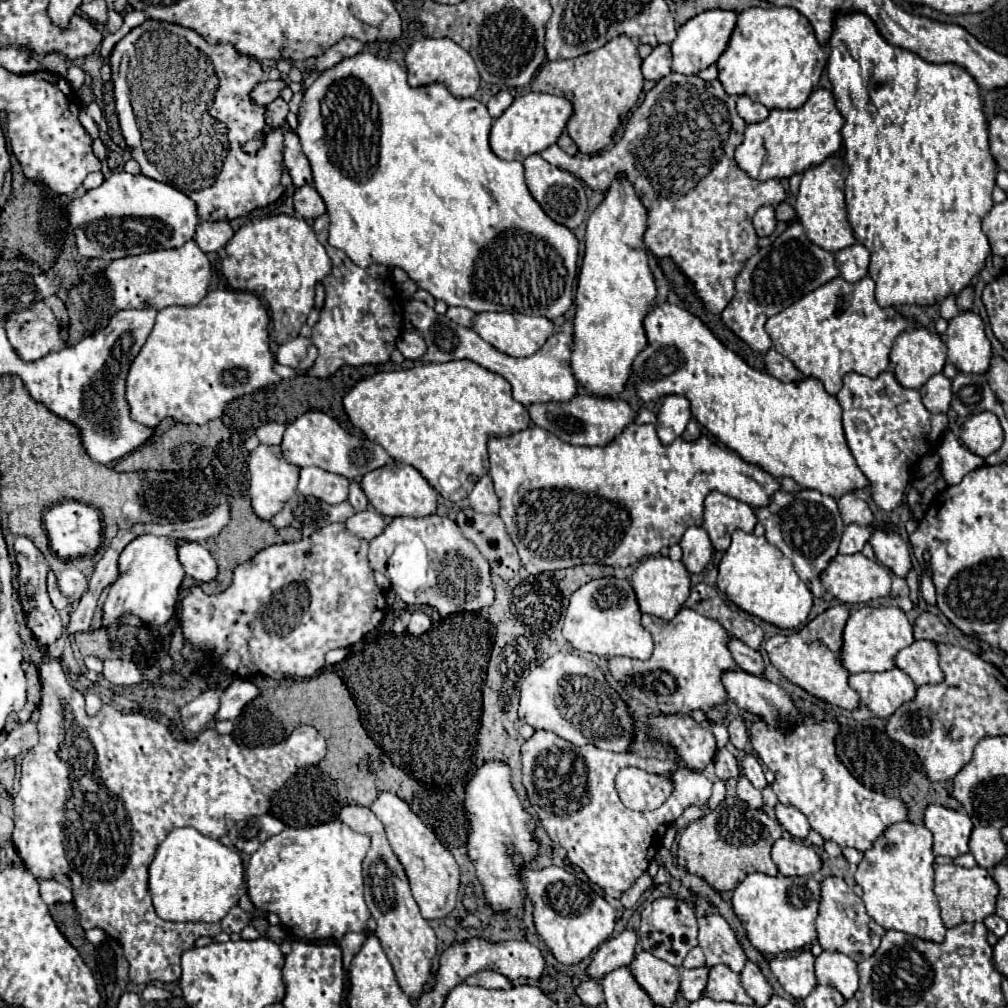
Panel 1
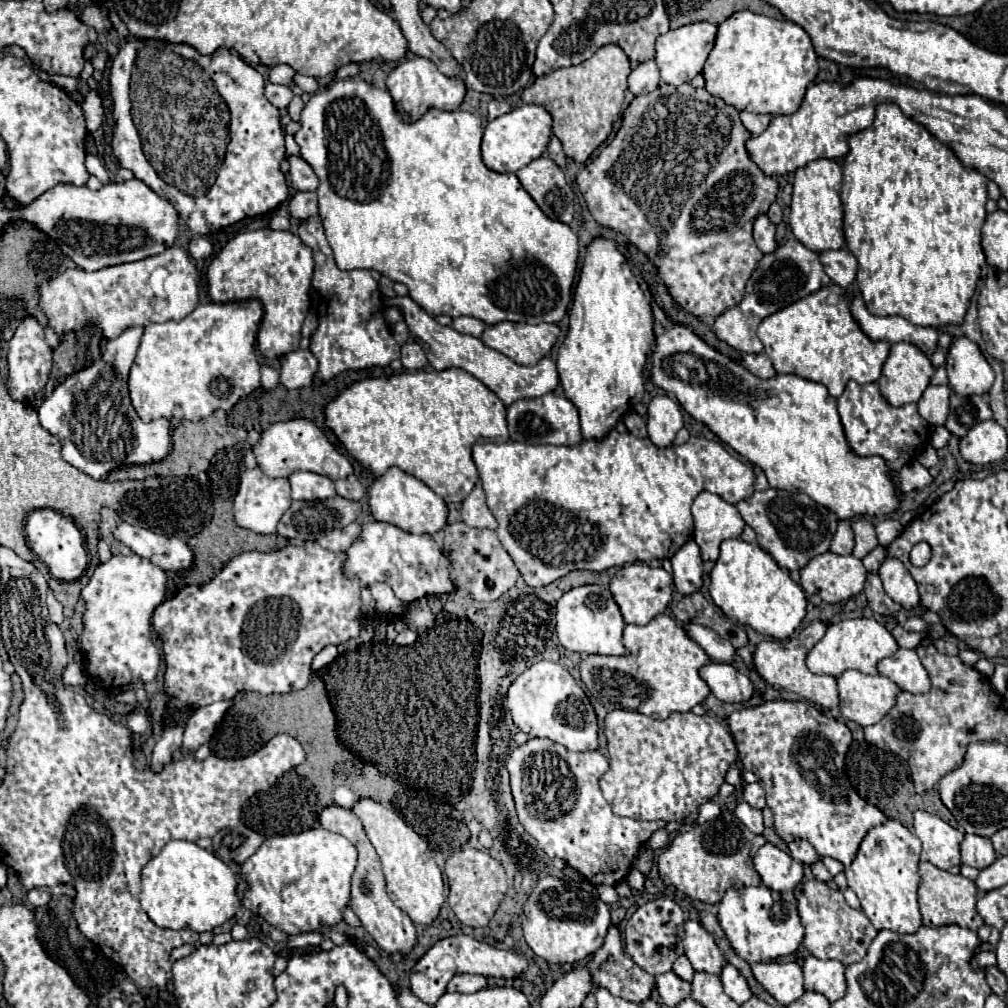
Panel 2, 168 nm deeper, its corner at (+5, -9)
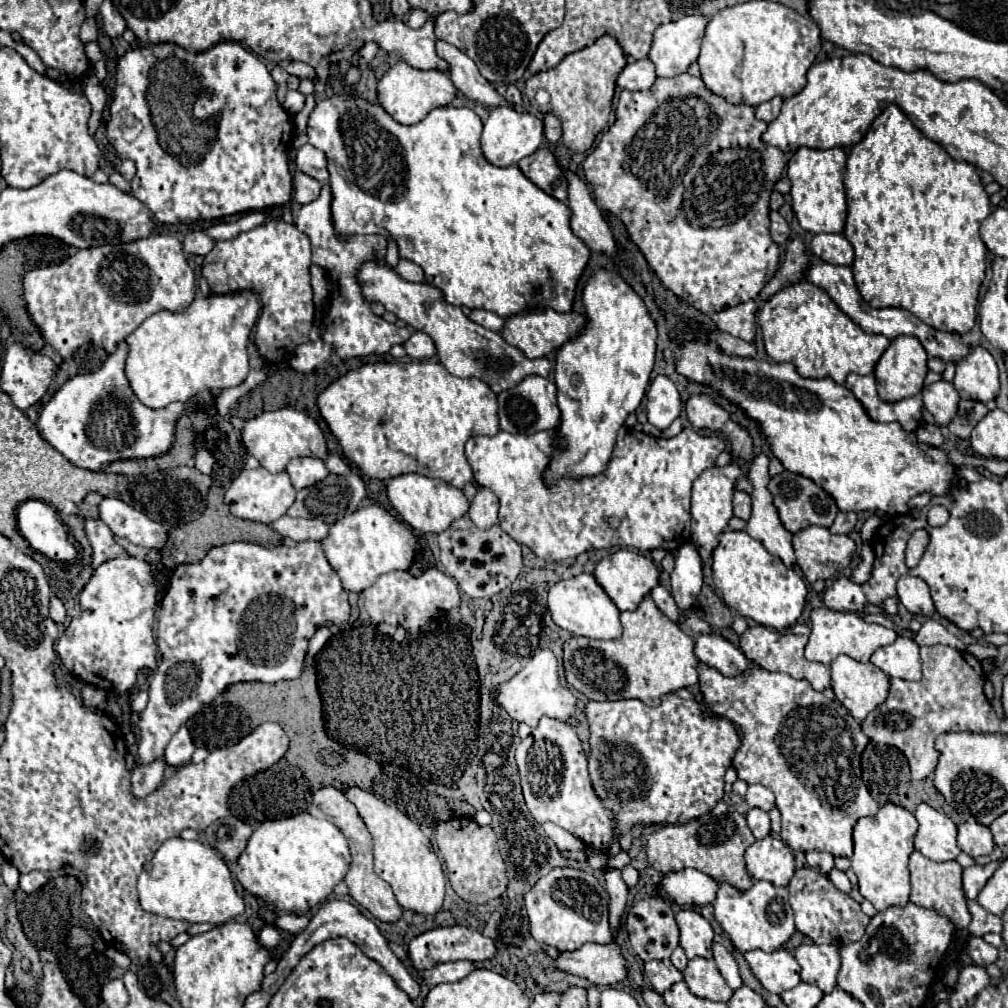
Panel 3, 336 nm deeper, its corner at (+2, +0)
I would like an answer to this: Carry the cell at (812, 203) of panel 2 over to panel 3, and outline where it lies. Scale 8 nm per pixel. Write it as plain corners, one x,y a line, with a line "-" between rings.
799,147
789,163
787,177
791,181
791,199
793,211
799,225
811,233
841,233
847,217
845,203
845,187
843,187
843,171
845,171
845,153
841,147
833,149
809,149

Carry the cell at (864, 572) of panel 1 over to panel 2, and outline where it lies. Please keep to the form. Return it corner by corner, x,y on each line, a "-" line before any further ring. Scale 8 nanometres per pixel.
826,552
822,556
812,558
810,564
800,570
800,580
802,580
802,588
808,594
818,594
826,604
836,604
860,594
866,588
866,568
862,566
862,560
854,558
852,554
838,556

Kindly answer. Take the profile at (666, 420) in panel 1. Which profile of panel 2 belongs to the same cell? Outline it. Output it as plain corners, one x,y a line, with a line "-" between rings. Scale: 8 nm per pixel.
670,396
652,398
648,406
648,436
658,448
666,448
674,442
682,428
682,412
676,400

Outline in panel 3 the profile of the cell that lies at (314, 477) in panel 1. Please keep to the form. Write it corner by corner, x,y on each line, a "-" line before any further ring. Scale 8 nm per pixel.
297,457
287,465
285,471
289,473
295,489
311,487
313,483
317,483
329,475
325,463
317,457

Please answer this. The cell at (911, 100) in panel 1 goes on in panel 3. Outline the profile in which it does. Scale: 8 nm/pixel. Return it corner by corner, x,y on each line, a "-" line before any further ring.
889,105
873,121
869,133
851,149
845,167
845,189
849,211
843,235
855,249
851,269
861,297
877,309
909,309
937,331
969,333
975,325
979,287
987,267
987,247
979,237
979,227
991,213
979,171
971,163
951,159
939,143
923,137
897,105

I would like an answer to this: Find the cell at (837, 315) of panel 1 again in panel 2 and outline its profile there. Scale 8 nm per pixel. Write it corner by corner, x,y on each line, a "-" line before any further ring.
830,284
762,320
758,326
758,338
762,340
764,354
772,360
776,372
822,382
834,398
844,392
848,380
856,380
858,384
876,382
890,344
886,340
870,340
854,320
850,308
850,292

